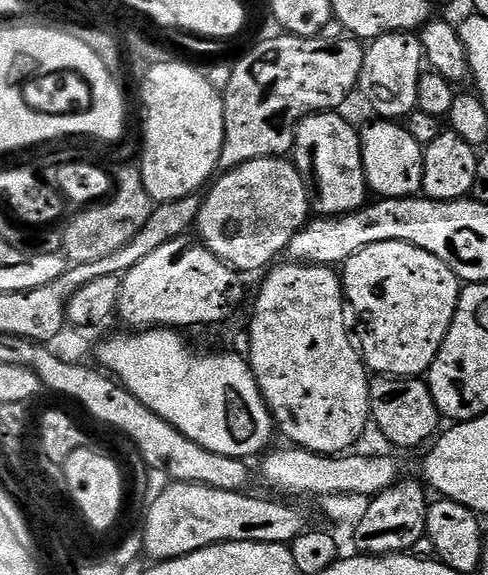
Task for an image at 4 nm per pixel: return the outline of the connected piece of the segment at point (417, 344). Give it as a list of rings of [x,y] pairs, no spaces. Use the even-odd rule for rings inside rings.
[[[376,242],[360,250],[360,254],[352,254],[352,258],[341,265],[340,275],[349,311],[353,315],[355,312],[362,323],[360,351],[367,369],[374,374],[395,378],[418,378],[429,373],[430,364],[436,358],[458,309],[458,275],[448,270],[440,258],[404,242]]]

